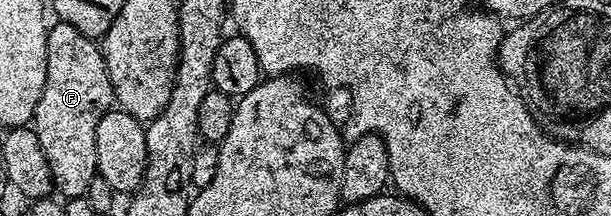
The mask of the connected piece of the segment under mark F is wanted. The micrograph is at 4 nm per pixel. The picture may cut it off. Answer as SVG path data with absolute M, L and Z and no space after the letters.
M58 21L52 22L47 32L47 72L45 73L45 89L41 89L41 101L37 101L33 129L37 133L37 141L41 141L41 149L45 149L45 161L49 161L49 173L55 182L54 190L56 192L60 191L60 193L63 194L62 198L64 200L86 196L87 190L89 189L89 181L93 181L97 178L97 125L101 122L101 117L105 117L105 113L112 110L115 102L114 87L110 83L109 69L106 68L106 63L103 60L100 44L94 39L85 37L85 33L73 29L73 25L60 23Z

